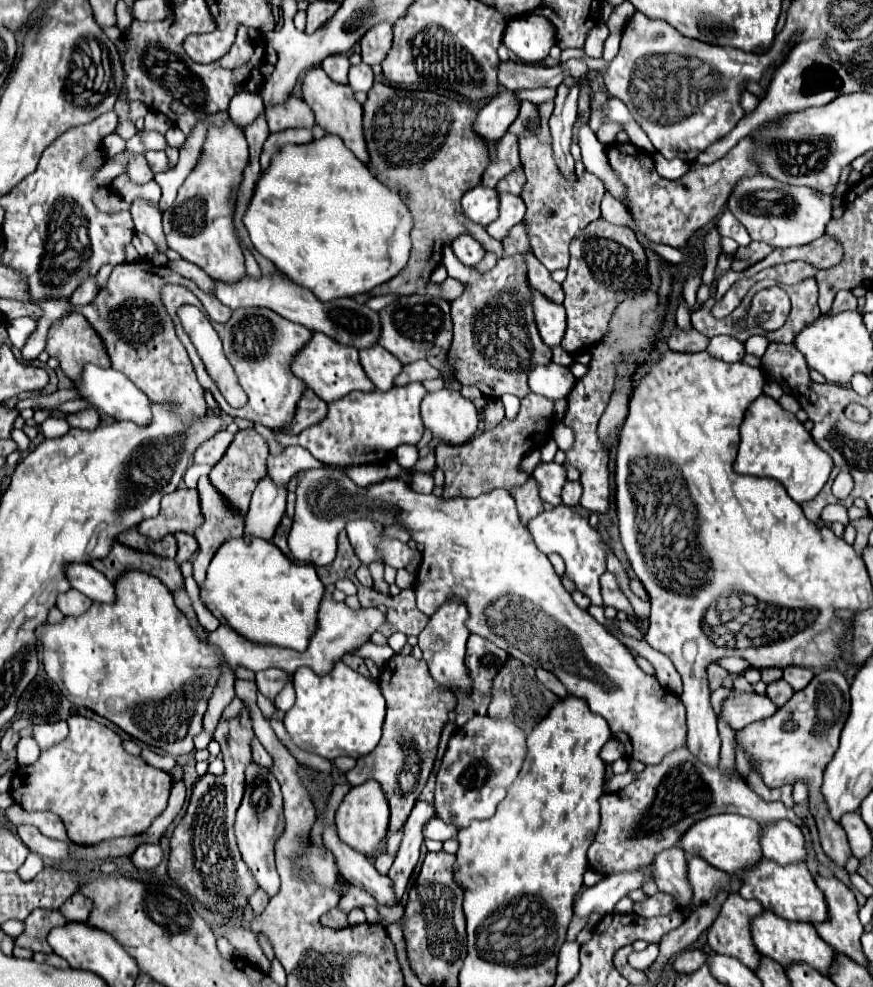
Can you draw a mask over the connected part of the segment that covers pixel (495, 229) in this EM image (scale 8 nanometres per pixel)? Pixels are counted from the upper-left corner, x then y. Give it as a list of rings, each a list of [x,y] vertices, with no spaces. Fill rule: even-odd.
[[[499,193],[499,203],[501,203],[499,217],[493,223],[489,223],[485,229],[491,237],[501,241],[513,225],[523,221],[525,203],[519,195],[513,195],[513,193]]]

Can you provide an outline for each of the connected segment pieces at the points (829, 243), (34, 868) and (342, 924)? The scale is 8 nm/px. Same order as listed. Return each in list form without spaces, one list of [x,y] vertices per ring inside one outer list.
[[[823,235],[815,243],[803,245],[803,247],[775,249],[763,261],[755,263],[749,269],[767,269],[767,267],[773,267],[777,263],[791,263],[797,259],[807,261],[815,269],[827,269],[827,267],[833,267],[841,261],[841,247],[839,247],[839,243],[835,243],[833,239],[827,239],[827,235]]]
[[[31,853],[31,855],[27,855],[27,861],[19,867],[19,877],[23,879],[23,881],[29,881],[29,879],[33,879],[39,871],[43,869],[43,859],[41,859],[41,855],[37,855],[37,853]]]
[[[339,907],[327,911],[327,913],[321,917],[321,923],[323,923],[325,927],[331,927],[331,929],[345,929],[345,927],[349,927],[347,913],[345,913],[343,909],[339,909]]]

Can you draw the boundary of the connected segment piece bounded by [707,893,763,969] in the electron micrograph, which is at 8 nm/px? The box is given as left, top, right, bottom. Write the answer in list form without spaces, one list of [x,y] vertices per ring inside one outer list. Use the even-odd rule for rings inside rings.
[[[731,893],[721,907],[719,917],[707,929],[709,947],[715,953],[727,953],[739,957],[747,967],[755,969],[755,955],[759,951],[753,945],[749,919],[763,911],[761,903],[755,899],[743,899],[739,893]]]

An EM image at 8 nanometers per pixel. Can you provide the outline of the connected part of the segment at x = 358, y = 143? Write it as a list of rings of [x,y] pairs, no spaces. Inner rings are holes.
[[[315,67],[315,69],[309,69],[305,73],[303,85],[301,85],[301,93],[303,93],[303,101],[315,113],[315,123],[321,125],[327,133],[339,135],[343,139],[343,143],[355,153],[355,157],[361,159],[363,163],[367,163],[367,147],[363,143],[363,129],[361,129],[363,107],[357,103],[351,87],[331,81],[321,67]]]

